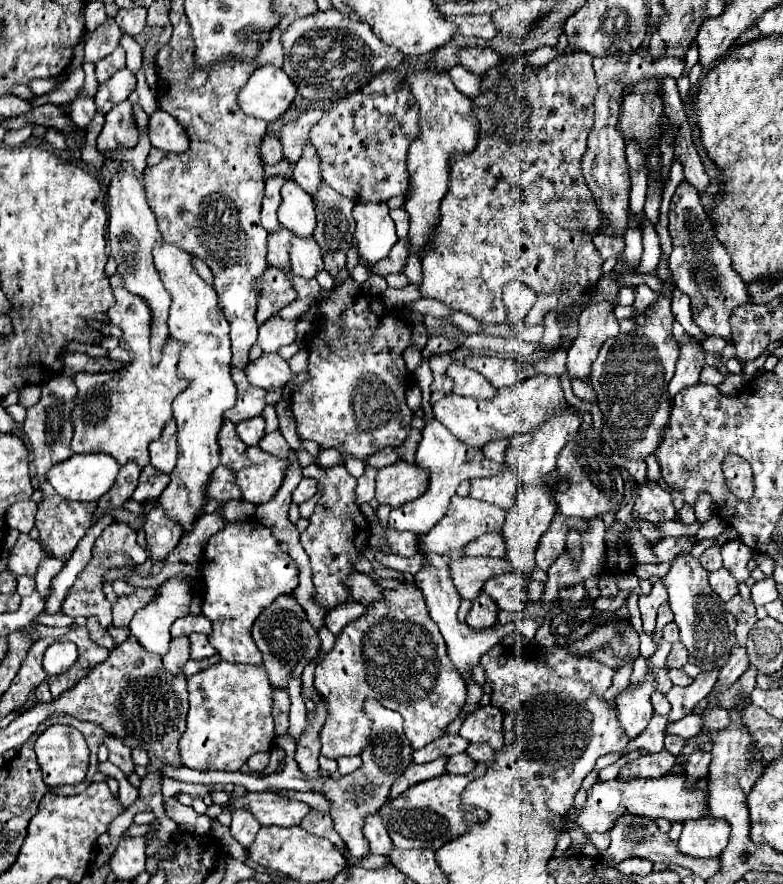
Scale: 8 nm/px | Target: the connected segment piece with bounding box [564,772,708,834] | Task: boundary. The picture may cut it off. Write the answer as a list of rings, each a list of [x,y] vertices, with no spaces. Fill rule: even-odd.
[[[678,772],[678,774],[666,774],[662,778],[654,778],[654,780],[634,778],[626,782],[622,780],[598,782],[588,790],[586,808],[570,810],[564,822],[574,820],[580,824],[584,834],[592,834],[592,832],[608,832],[612,828],[612,822],[616,822],[618,816],[624,816],[624,814],[648,816],[652,820],[666,818],[670,822],[684,822],[690,818],[698,820],[706,812],[708,812],[708,778],[700,778],[688,786],[686,772]]]

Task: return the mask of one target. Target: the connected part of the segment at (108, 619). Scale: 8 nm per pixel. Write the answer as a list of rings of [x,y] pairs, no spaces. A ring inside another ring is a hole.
[[[100,554],[98,558],[92,558],[84,572],[76,576],[76,582],[66,596],[62,604],[62,612],[68,616],[96,616],[100,620],[102,628],[108,628],[112,624],[112,610],[110,602],[104,598],[102,586],[104,576],[108,570],[120,568],[120,570],[136,570],[136,562],[128,554]]]

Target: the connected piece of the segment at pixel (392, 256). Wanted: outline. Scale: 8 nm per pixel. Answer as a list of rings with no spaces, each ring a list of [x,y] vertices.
[[[398,240],[394,244],[392,252],[384,260],[378,260],[376,264],[372,264],[372,270],[376,270],[378,276],[400,274],[400,272],[404,272],[406,260],[408,260],[408,242],[406,240]]]

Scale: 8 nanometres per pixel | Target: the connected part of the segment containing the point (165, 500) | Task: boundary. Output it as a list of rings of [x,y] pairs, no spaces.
[[[156,244],[154,262],[164,282],[164,288],[172,296],[168,314],[168,336],[182,344],[178,358],[178,376],[188,380],[188,388],[176,396],[172,414],[178,426],[178,464],[170,474],[170,484],[160,496],[160,504],[166,516],[182,526],[182,534],[188,534],[194,522],[202,516],[206,504],[206,488],[212,472],[220,466],[218,432],[222,426],[224,410],[236,402],[236,386],[230,378],[230,336],[228,322],[216,304],[216,292],[206,284],[192,266],[192,256],[172,244]]]

